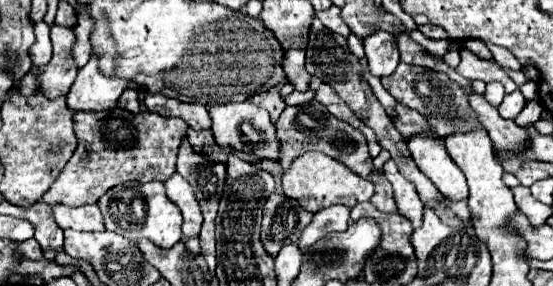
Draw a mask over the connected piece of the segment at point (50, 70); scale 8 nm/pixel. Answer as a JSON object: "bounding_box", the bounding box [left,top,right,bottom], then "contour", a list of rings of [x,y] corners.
{"bounding_box":[37,26,77,97],"contour":[[[53,26],[50,31],[53,54],[51,61],[37,69],[39,73],[39,89],[47,97],[57,97],[59,93],[67,93],[77,75],[77,65],[73,59],[75,33],[71,27]]]}

